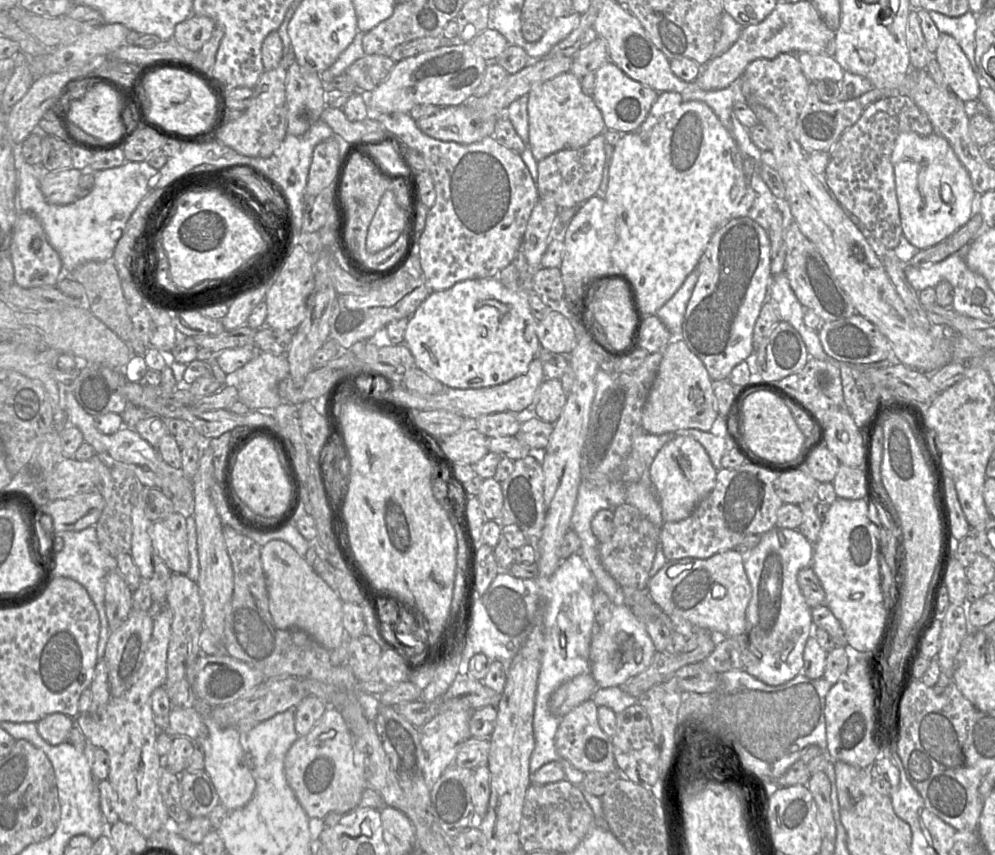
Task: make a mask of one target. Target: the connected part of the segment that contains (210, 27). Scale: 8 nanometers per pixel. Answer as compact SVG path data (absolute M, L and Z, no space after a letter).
M191 15L176 25L172 39L188 50L199 52L211 38L215 27L215 21L209 17Z

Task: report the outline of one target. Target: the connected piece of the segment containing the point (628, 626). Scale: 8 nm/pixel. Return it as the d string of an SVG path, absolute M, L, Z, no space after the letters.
M614 605L611 619L604 625L594 624L590 643L590 673L599 688L621 686L646 670L656 653L645 624L626 605Z

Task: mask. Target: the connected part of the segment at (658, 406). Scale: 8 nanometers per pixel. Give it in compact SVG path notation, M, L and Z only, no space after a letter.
M671 340L663 349L663 357L656 378L642 411L641 428L645 432L654 435L685 429L697 429L703 432L710 432L714 422L719 416L713 382L702 361L690 351L686 343L682 340Z

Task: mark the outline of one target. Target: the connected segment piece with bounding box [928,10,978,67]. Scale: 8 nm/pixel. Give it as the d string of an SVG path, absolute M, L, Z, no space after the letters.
M928 11L940 33L953 36L966 54L971 67L978 67L975 61L975 32L977 14L968 11L959 17L949 17L937 11Z

